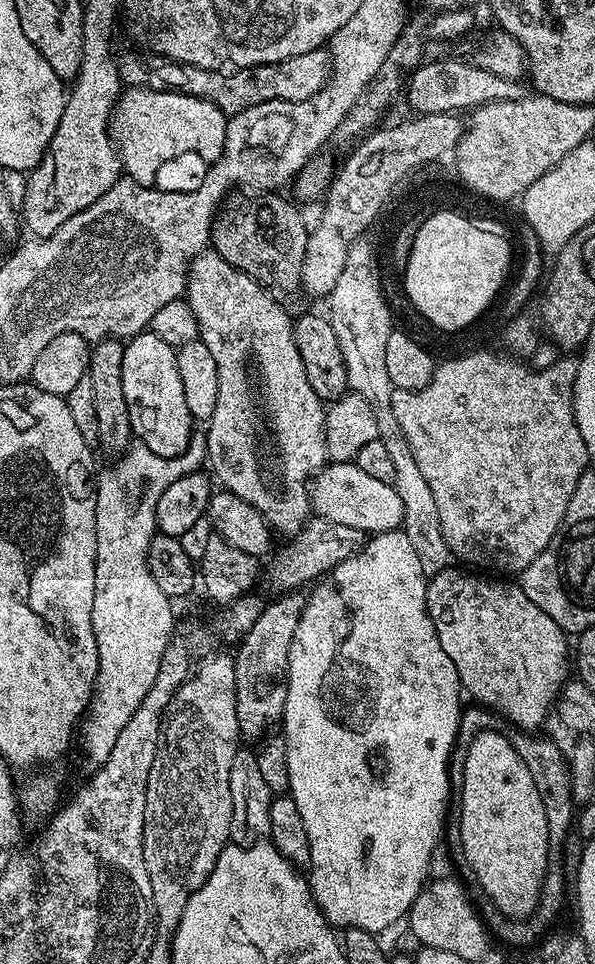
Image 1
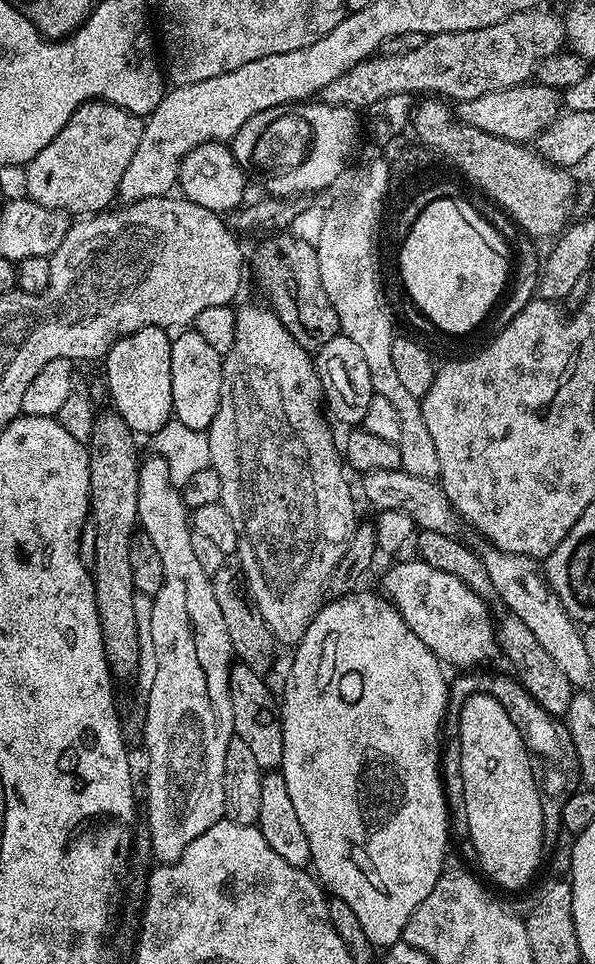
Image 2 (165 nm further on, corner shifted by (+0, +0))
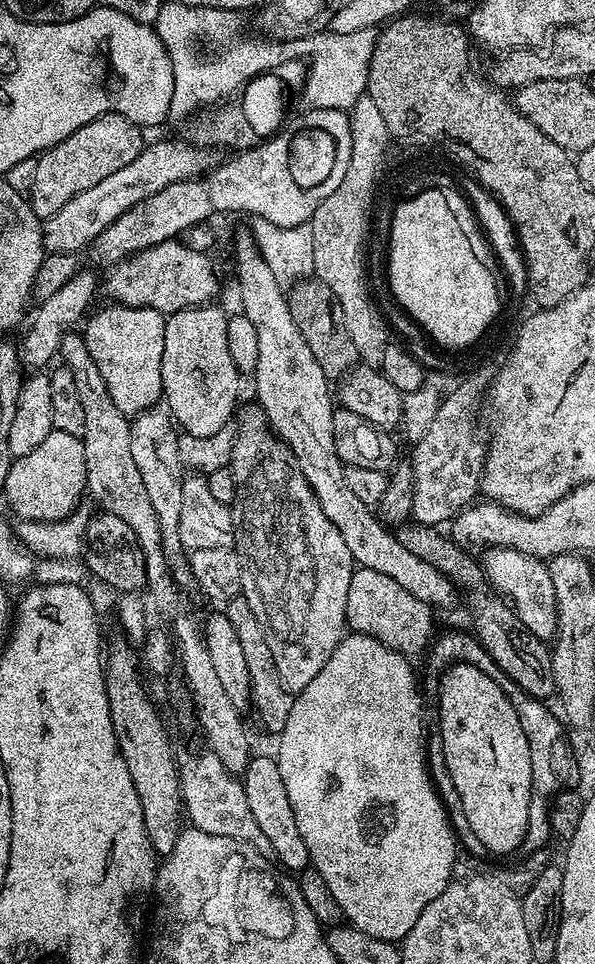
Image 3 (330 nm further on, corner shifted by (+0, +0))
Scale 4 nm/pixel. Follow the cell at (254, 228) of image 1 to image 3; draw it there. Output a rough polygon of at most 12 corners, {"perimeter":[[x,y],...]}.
{"perimeter":[[326,282],[287,289],[290,315],[322,374],[357,367],[342,306]]}

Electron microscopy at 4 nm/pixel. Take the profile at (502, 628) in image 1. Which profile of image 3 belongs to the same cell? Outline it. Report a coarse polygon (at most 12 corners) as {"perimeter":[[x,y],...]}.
{"perimeter":[[357,567],[346,624],[409,658],[434,639],[433,605]]}

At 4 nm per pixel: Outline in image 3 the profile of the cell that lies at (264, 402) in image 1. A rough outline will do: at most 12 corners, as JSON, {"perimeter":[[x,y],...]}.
{"perimeter":[[259,404],[234,416],[240,591],[287,692],[346,635],[354,561]]}

